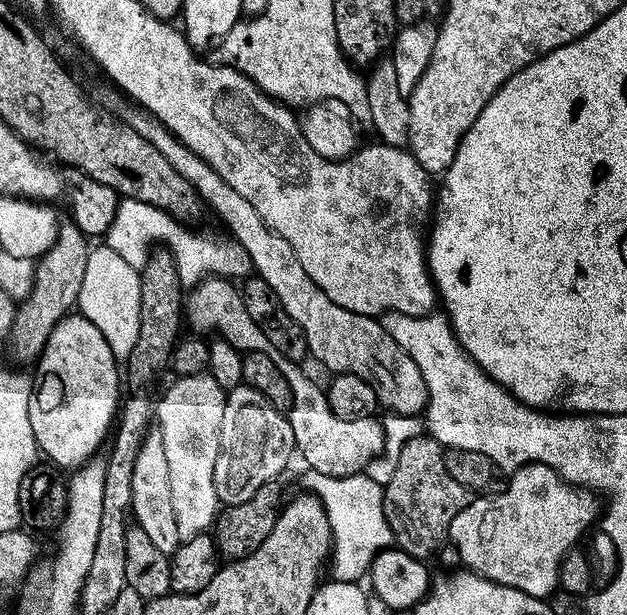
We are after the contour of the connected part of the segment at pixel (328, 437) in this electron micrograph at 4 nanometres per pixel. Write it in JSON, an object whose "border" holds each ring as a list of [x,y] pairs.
{"border":[[[207,277],[200,280],[196,286],[192,287],[186,295],[186,323],[193,327],[193,332],[204,333],[200,331],[217,331],[214,332],[219,338],[228,342],[230,346],[235,347],[240,353],[250,351],[261,351],[282,369],[282,377],[286,377],[286,385],[290,385],[290,397],[292,404],[286,412],[290,421],[290,429],[294,429],[294,441],[296,442],[296,451],[309,464],[311,470],[329,475],[330,477],[346,477],[347,475],[361,474],[367,468],[368,462],[384,452],[384,424],[376,417],[362,417],[358,421],[342,421],[332,415],[332,410],[328,404],[328,397],[323,386],[320,387],[314,380],[308,379],[306,372],[300,368],[299,362],[282,357],[270,341],[266,341],[266,336],[262,334],[262,329],[254,325],[250,313],[246,313],[244,296],[241,288],[237,286],[231,278]]]}

